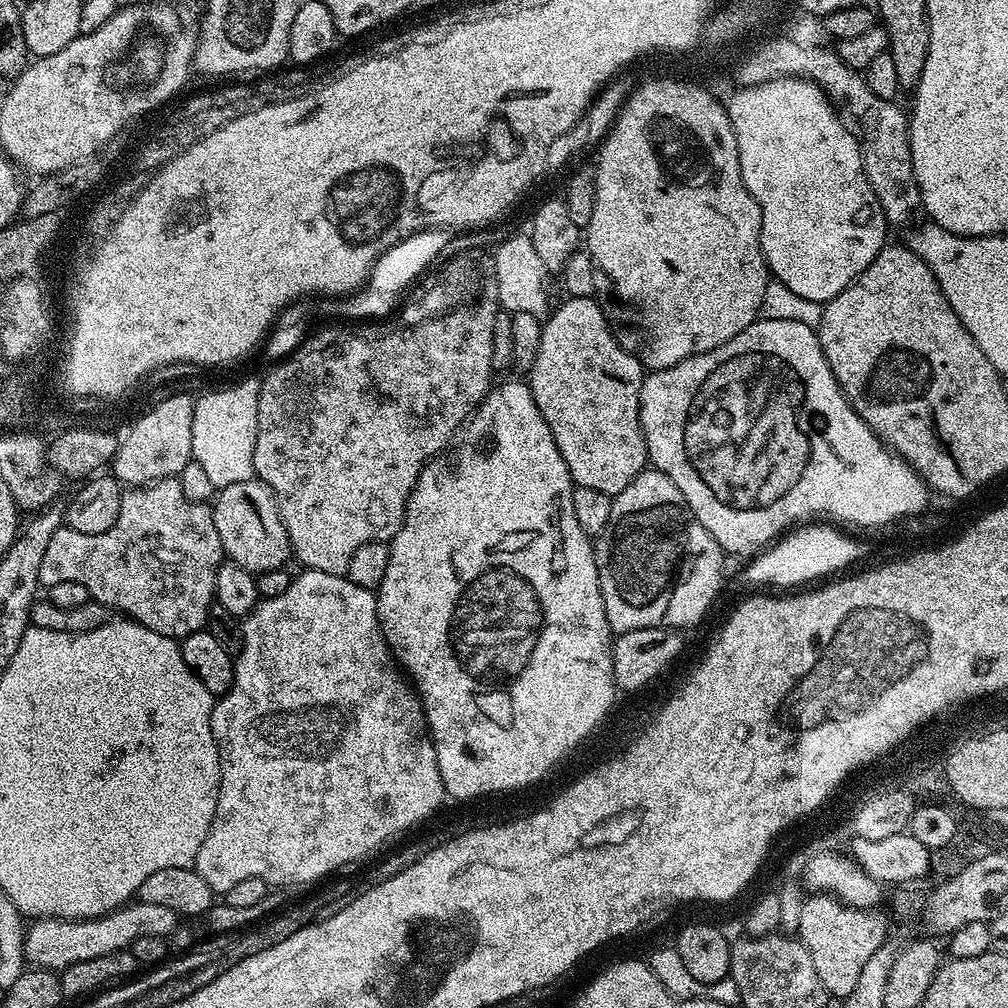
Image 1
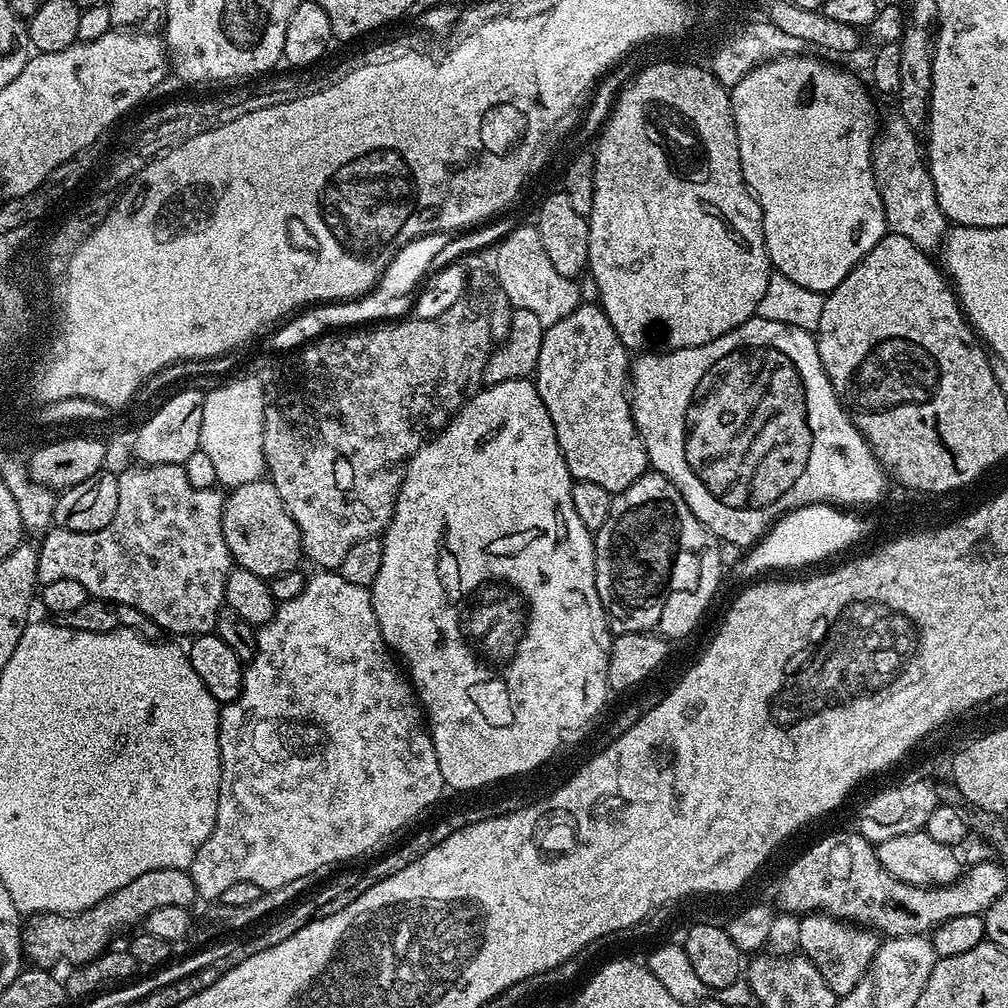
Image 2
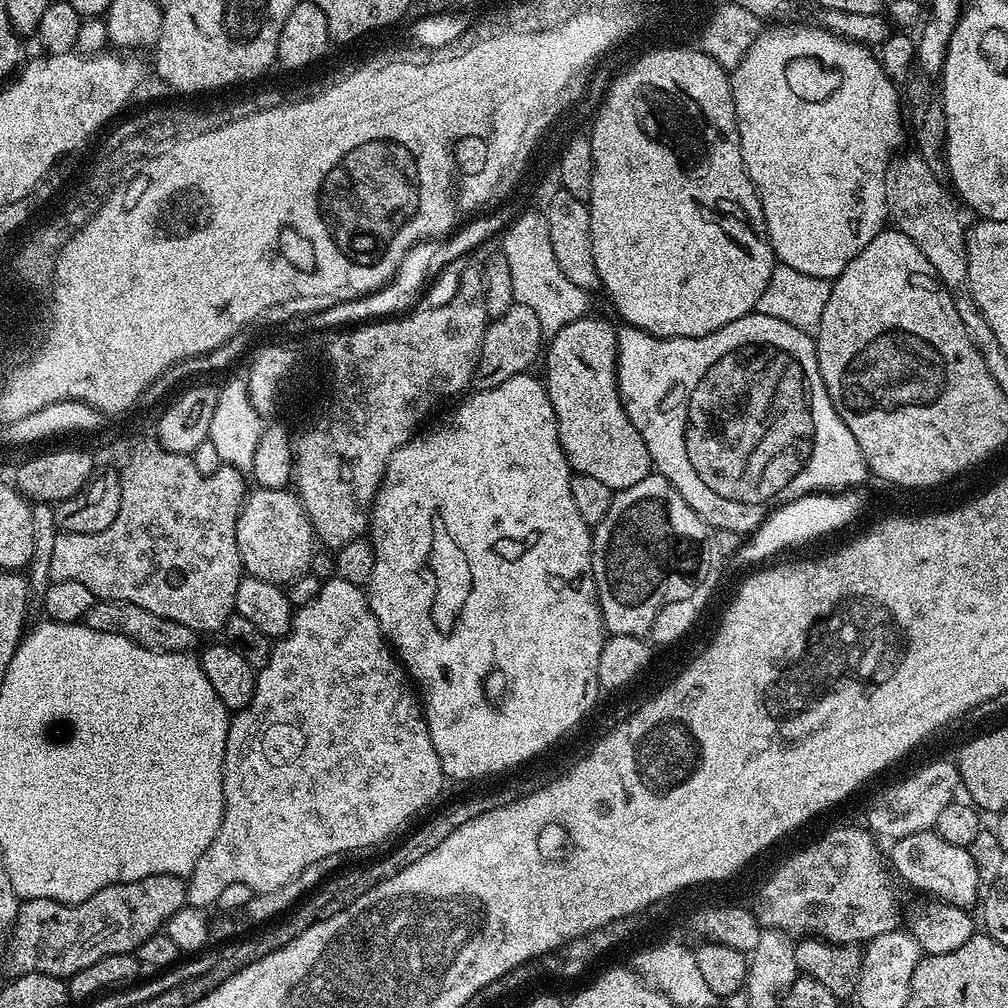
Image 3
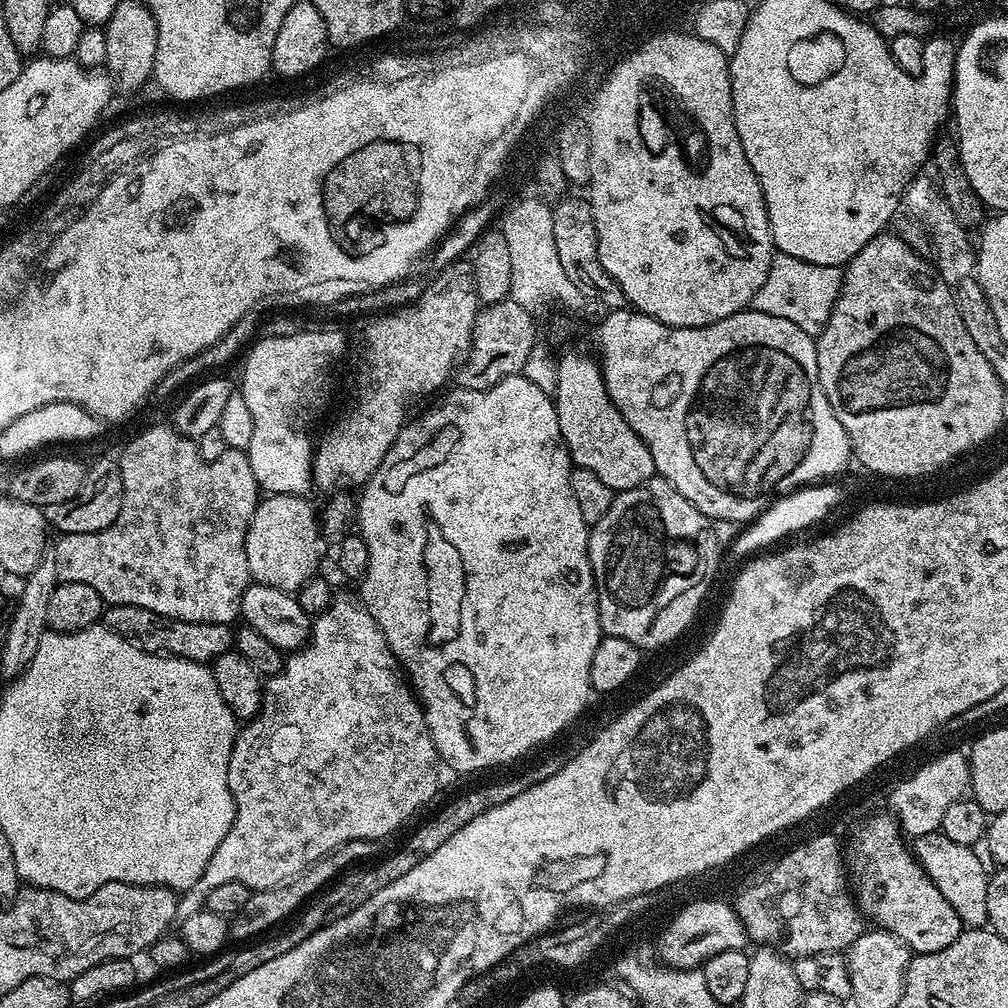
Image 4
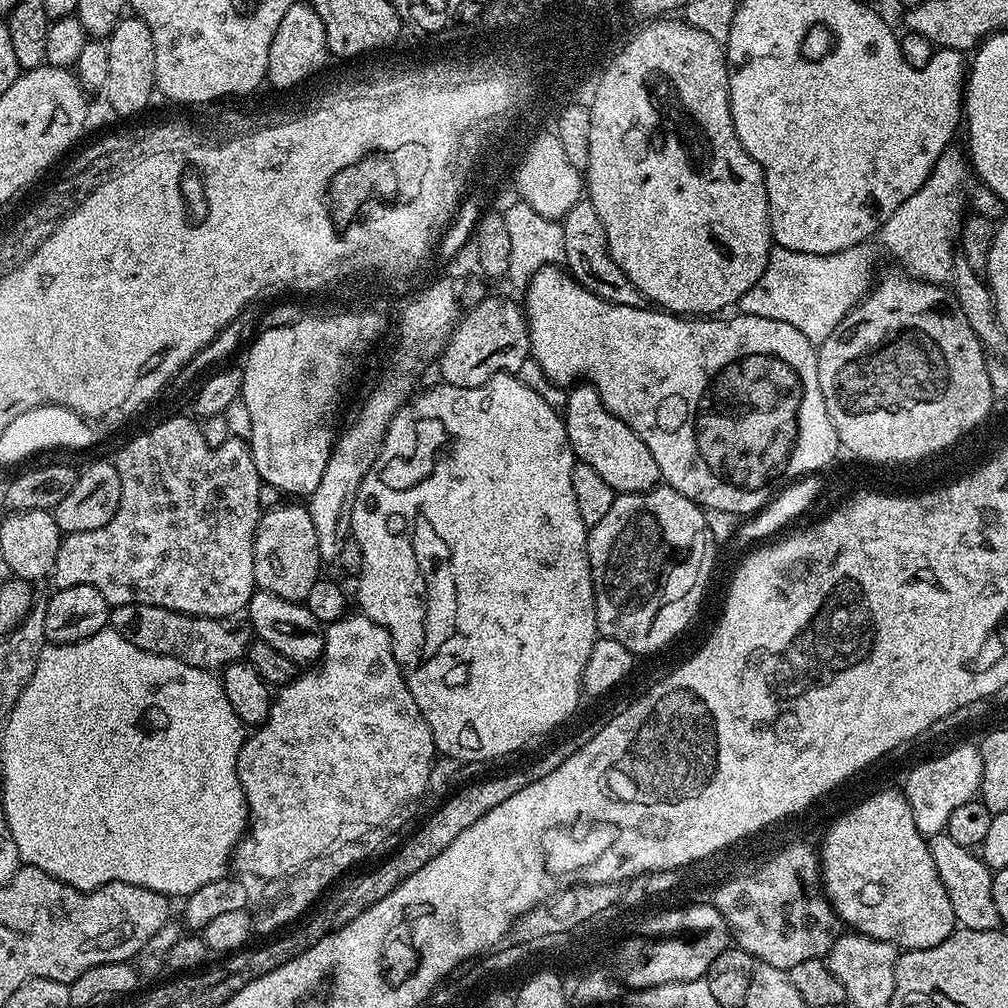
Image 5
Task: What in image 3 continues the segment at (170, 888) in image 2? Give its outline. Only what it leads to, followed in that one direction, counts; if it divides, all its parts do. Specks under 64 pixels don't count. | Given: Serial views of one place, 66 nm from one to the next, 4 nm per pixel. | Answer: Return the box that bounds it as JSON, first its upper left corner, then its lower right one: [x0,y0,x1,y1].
[6,874,189,978]

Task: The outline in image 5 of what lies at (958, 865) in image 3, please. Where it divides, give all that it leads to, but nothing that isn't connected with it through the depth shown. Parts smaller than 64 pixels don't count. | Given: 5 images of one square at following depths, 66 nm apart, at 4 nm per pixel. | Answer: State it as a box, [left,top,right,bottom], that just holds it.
[928,834,1000,930]

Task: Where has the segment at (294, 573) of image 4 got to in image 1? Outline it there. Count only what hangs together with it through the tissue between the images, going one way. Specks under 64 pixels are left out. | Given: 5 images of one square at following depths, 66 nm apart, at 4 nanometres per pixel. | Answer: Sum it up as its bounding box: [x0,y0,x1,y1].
[210,479,292,574]

